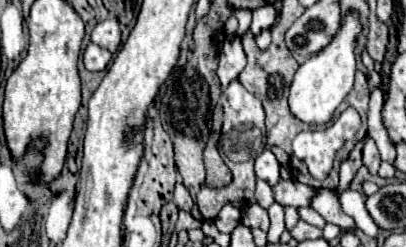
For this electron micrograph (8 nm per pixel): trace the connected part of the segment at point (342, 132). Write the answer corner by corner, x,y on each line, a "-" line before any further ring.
347,108
335,122
323,128
299,132
293,138
293,154
307,164
309,174
313,178
325,180
333,168
335,154
347,140
355,138
359,128
361,128
359,112

